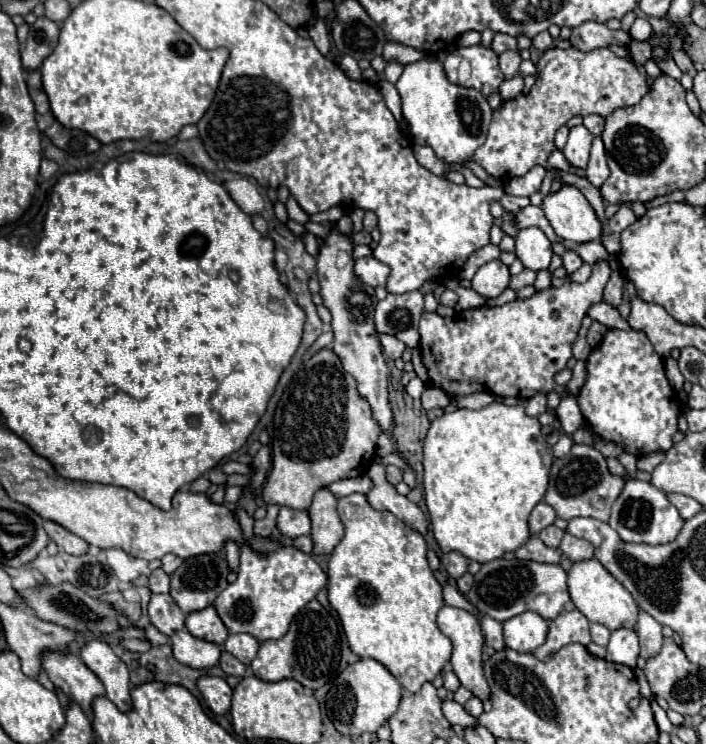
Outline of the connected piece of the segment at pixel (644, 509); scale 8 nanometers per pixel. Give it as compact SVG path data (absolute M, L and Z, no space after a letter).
M627 480L623 492L615 500L611 508L611 520L609 526L617 530L617 534L625 542L645 542L645 544L665 544L675 540L679 534L679 528L683 526L683 518L679 516L677 508L667 500L667 496L657 490L649 482L641 480Z

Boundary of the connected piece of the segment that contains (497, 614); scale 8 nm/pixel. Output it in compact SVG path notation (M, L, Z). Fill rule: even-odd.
M517 558L491 560L481 564L481 570L475 574L475 584L467 594L467 600L477 606L481 614L487 614L499 622L505 622L527 610L537 612L545 620L553 620L563 612L565 604L569 602L567 574L559 564L539 564Z

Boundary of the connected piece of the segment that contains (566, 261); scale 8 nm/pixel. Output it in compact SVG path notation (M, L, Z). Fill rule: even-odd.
M573 250L565 252L565 256L563 256L563 268L567 270L567 274L573 274L575 270L579 270L581 264L583 264L583 260Z

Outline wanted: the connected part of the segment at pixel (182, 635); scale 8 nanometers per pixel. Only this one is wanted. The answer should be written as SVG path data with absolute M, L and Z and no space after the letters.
M187 630L175 632L175 636L171 636L171 644L173 644L173 656L189 668L207 670L219 664L221 648L213 642L191 636Z

